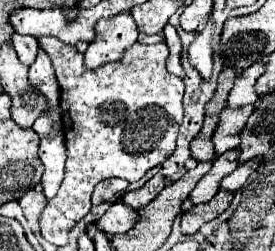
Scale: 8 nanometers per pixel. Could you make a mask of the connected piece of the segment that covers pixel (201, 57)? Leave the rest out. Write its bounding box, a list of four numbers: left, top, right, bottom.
[189,16,215,80]

